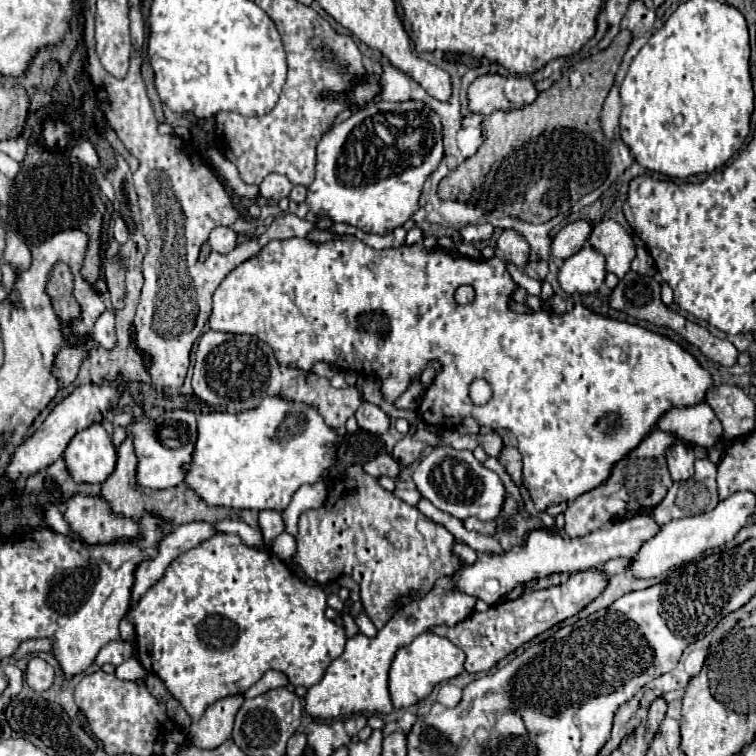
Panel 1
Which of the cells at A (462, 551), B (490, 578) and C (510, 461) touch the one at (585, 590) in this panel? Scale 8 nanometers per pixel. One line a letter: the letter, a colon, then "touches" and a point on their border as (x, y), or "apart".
A: apart
B: touches (583, 571)
C: apart

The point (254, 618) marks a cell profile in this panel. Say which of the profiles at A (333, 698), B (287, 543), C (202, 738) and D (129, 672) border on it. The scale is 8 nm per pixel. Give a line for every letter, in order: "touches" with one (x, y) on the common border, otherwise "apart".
A: touches (328, 665)
B: touches (279, 557)
C: touches (216, 701)
D: touches (143, 667)

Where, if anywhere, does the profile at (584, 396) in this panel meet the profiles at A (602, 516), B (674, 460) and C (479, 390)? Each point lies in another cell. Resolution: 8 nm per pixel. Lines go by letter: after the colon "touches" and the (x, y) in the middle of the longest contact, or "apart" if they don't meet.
A: touches (611, 468)
B: apart
C: touches (469, 393)

